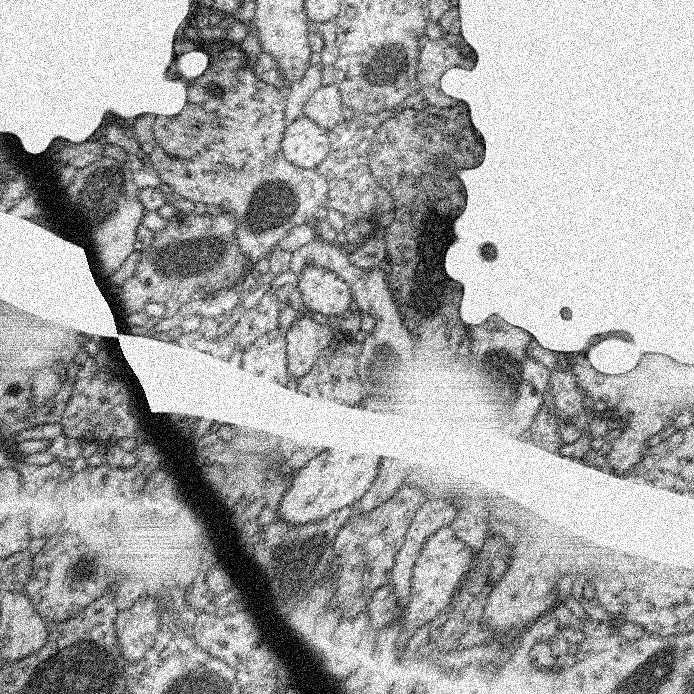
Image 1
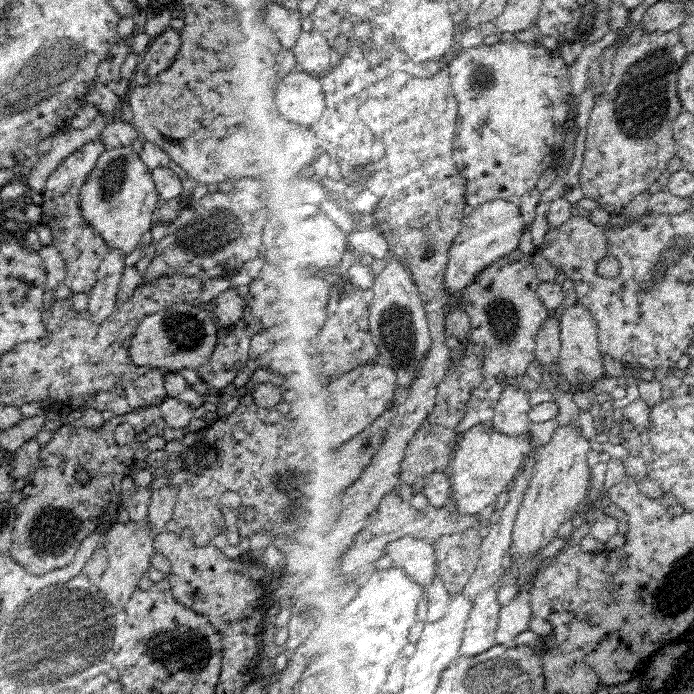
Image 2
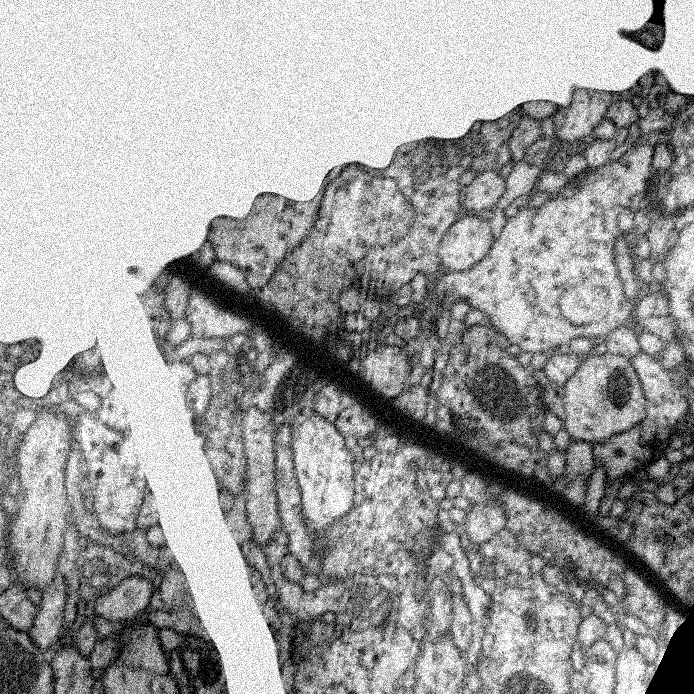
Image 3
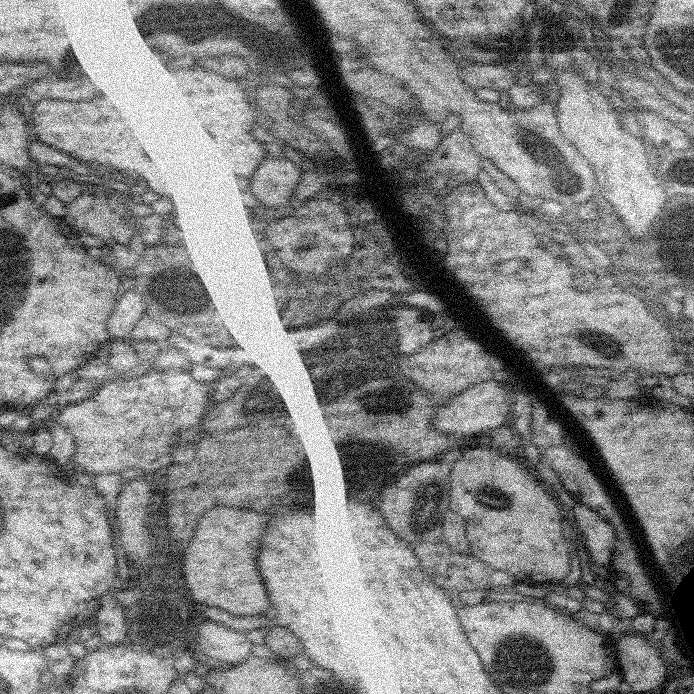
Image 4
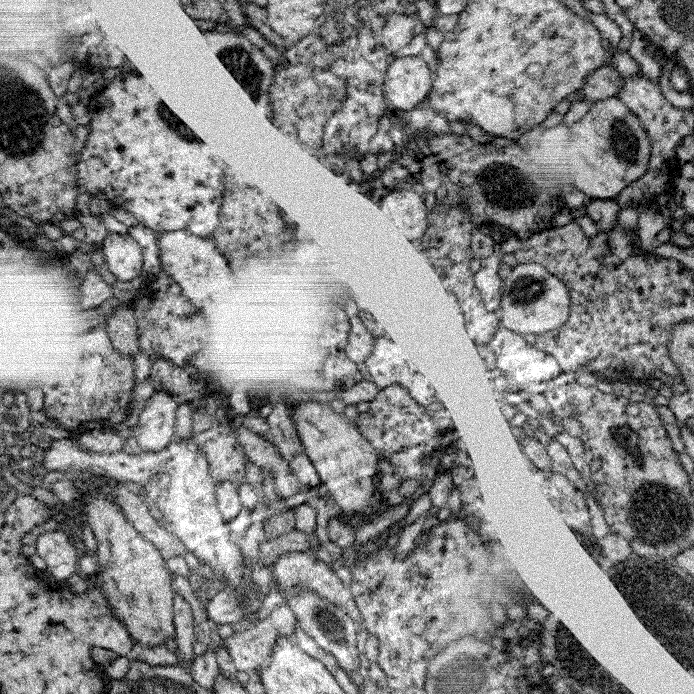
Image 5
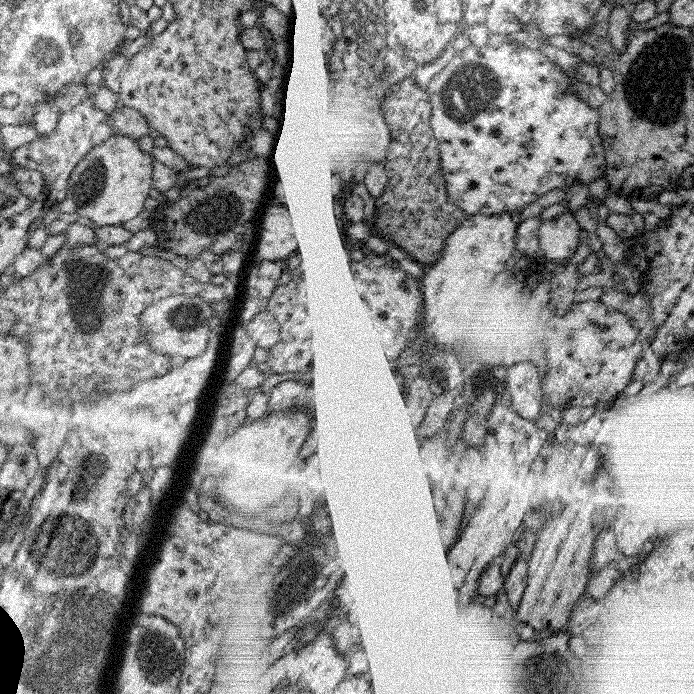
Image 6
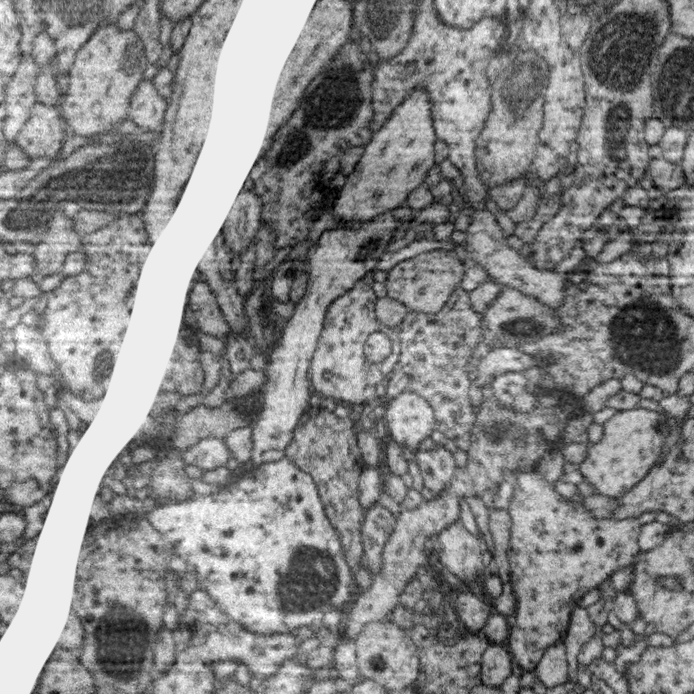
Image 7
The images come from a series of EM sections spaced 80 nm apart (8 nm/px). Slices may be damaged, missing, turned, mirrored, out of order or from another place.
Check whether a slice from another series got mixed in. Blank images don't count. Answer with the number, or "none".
4

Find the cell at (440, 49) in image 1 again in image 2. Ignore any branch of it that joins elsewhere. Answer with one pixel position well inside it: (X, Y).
(426, 29)

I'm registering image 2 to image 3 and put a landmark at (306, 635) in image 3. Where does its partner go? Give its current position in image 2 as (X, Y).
(281, 576)

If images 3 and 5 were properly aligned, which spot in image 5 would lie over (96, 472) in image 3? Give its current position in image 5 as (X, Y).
(162, 501)

